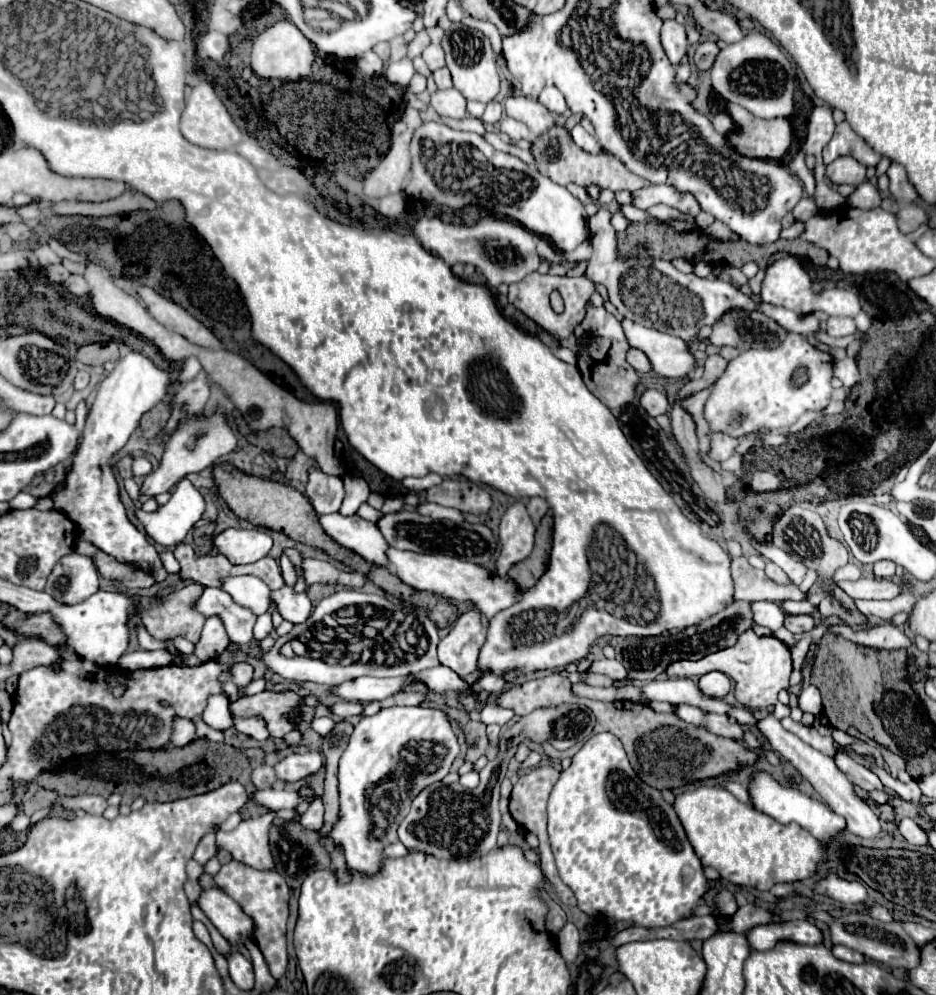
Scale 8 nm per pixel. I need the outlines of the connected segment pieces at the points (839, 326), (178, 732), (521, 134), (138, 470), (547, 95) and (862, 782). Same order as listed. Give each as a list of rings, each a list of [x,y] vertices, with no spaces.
[[[829,317],[825,329],[827,329],[827,335],[831,337],[847,337],[855,333],[855,323],[853,319],[847,319],[847,317]]]
[[[175,719],[175,731],[173,731],[173,745],[175,747],[185,747],[189,741],[193,741],[195,735],[195,725],[189,719]]]
[[[505,117],[501,121],[501,133],[507,133],[511,139],[519,141],[519,139],[531,139],[531,131],[521,123],[521,121],[515,121],[511,117]]]
[[[135,457],[133,459],[133,475],[149,475],[151,469],[153,469],[153,465],[147,457]]]
[[[545,87],[539,95],[539,101],[551,111],[551,113],[557,113],[557,115],[565,115],[567,113],[567,103],[565,103],[565,97],[561,95],[561,91],[557,87]]]
[[[839,749],[835,755],[833,755],[833,761],[837,761],[837,769],[841,769],[849,781],[853,781],[853,785],[861,787],[863,791],[885,791],[885,785],[881,783],[881,779],[869,771],[865,765],[857,763],[853,757],[849,757],[843,749]]]

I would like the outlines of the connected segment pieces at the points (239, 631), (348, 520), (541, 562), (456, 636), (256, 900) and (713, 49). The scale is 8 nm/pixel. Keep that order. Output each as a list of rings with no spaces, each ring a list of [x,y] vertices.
[[[205,587],[203,595],[199,597],[195,607],[205,617],[217,615],[223,621],[225,631],[231,641],[241,643],[241,645],[251,645],[255,641],[253,639],[253,625],[257,621],[257,615],[251,609],[237,605],[231,599],[231,595],[225,593],[223,589]]]
[[[329,513],[319,517],[321,527],[343,547],[361,555],[365,561],[377,567],[389,567],[389,559],[385,557],[385,549],[389,543],[381,537],[381,531],[375,523],[369,523],[357,515],[343,517],[339,513]]]
[[[549,511],[541,519],[541,525],[537,527],[533,553],[525,561],[519,561],[517,565],[513,565],[513,569],[509,569],[509,577],[515,579],[523,591],[531,589],[547,567],[547,559],[551,551],[551,533],[553,533],[553,513]]]
[[[467,611],[465,615],[459,615],[455,627],[449,631],[447,637],[441,639],[439,643],[439,663],[453,669],[459,677],[469,677],[477,669],[477,655],[481,645],[485,643],[485,629],[481,623],[479,611]]]
[[[231,861],[221,867],[221,871],[215,875],[217,885],[231,895],[243,911],[253,917],[255,921],[255,941],[261,947],[271,975],[275,979],[281,979],[281,975],[287,969],[287,919],[289,919],[289,887],[285,879],[277,871],[257,871],[245,863]]]
[[[703,41],[703,43],[697,45],[693,61],[695,61],[695,65],[697,65],[699,69],[703,69],[703,71],[705,71],[705,69],[711,69],[711,67],[713,67],[713,61],[717,59],[717,53],[719,53],[719,47],[717,47],[715,41]]]

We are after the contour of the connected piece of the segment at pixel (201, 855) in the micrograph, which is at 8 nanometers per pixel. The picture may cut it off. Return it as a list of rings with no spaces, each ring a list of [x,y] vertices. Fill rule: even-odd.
[[[207,833],[201,841],[199,841],[199,845],[197,845],[197,849],[195,849],[195,853],[193,853],[193,859],[197,861],[197,863],[201,863],[201,865],[205,865],[213,855],[217,853],[217,845],[215,845],[215,833]]]

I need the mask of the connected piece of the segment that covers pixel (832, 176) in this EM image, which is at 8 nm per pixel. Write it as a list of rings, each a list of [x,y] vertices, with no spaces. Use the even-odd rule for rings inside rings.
[[[839,157],[837,161],[827,165],[825,175],[835,185],[847,183],[847,185],[857,187],[865,181],[865,167],[859,161],[855,161],[853,157]]]

